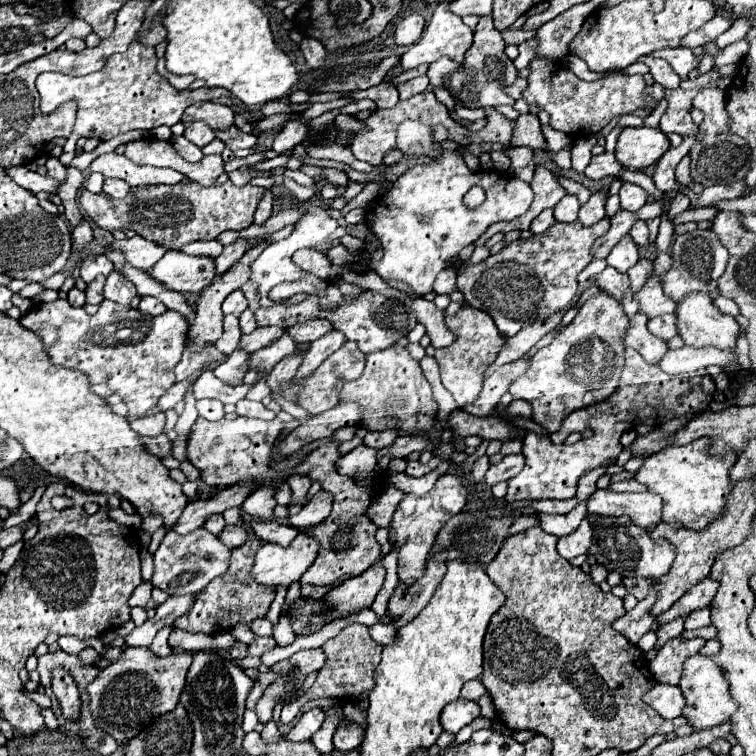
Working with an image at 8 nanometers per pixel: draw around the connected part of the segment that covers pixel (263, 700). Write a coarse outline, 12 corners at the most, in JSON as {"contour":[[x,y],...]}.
{"contour":[[321,648],[299,650],[271,666],[275,678],[259,698],[255,712],[261,724],[273,718],[277,704],[299,698],[311,672],[327,656]]}

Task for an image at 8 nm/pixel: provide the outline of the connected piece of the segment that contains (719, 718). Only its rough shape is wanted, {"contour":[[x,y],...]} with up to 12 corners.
{"contour":[[709,656],[685,660],[677,686],[695,730],[727,722],[737,708]]}

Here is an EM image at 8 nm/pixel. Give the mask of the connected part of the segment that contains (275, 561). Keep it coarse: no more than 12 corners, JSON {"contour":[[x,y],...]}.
{"contour":[[305,530],[289,548],[263,544],[251,574],[291,586],[313,564],[317,540]]}

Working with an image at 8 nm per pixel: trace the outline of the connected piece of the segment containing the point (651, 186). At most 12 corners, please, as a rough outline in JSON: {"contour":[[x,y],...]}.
{"contour":[[623,170],[620,178],[643,187],[649,195],[661,200],[652,178],[641,171]]}

